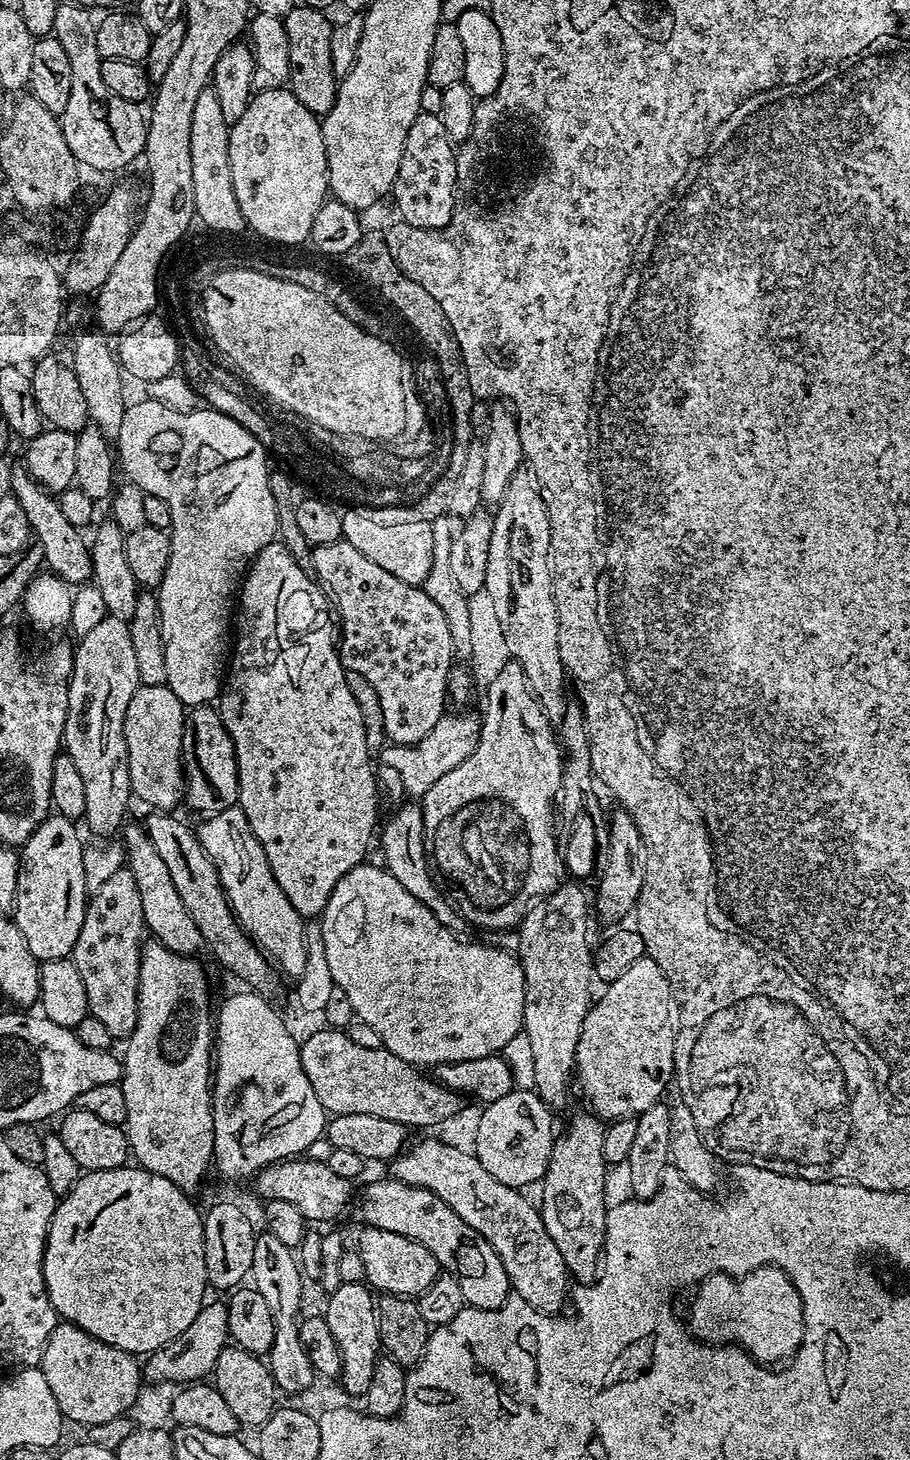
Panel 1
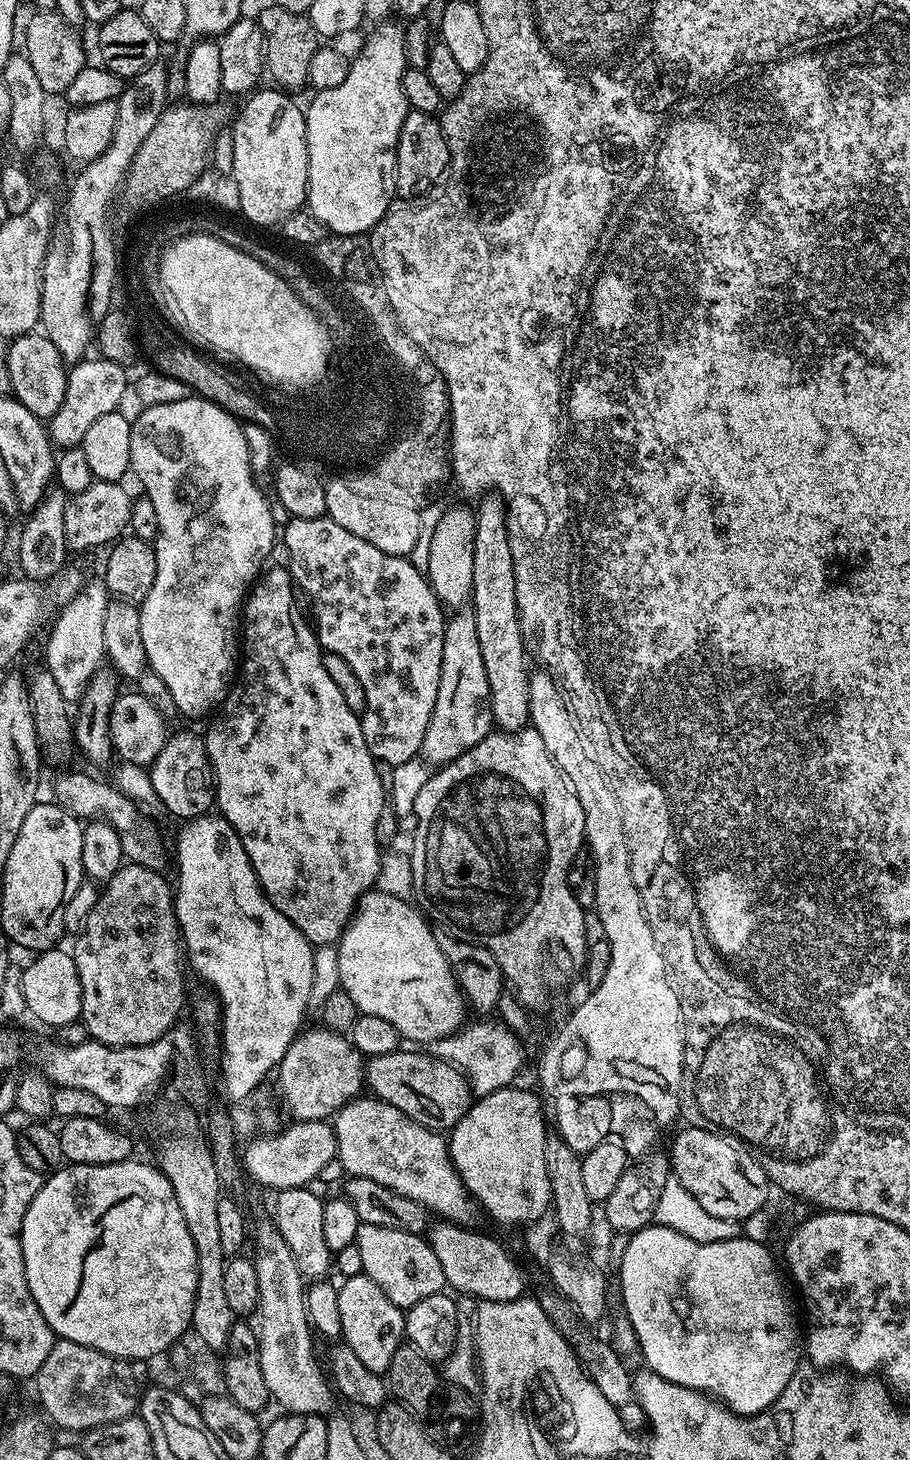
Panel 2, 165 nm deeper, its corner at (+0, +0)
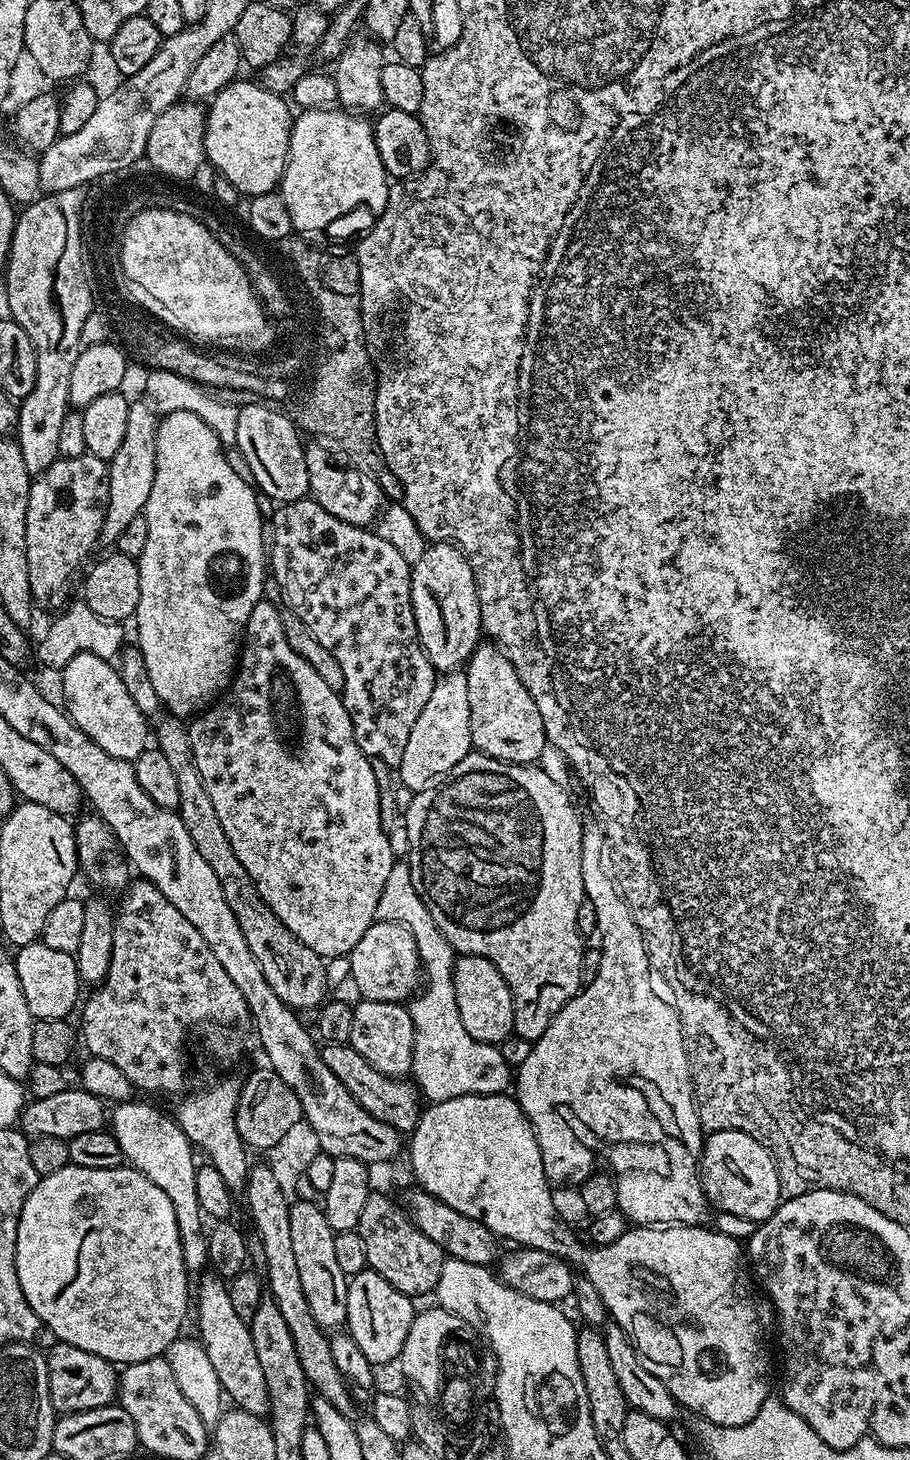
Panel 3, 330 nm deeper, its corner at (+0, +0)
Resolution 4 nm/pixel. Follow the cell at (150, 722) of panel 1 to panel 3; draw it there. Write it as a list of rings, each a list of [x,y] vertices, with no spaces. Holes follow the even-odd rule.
[[[80,653],[70,660],[59,676],[60,688],[64,691],[63,707],[69,718],[78,726],[78,730],[82,730],[82,734],[86,734],[102,750],[106,750],[106,754],[135,762],[144,753],[144,749],[149,747],[150,720],[142,714],[142,710],[138,710],[134,698],[130,698],[120,677],[119,667],[113,661],[103,660],[92,653]]]

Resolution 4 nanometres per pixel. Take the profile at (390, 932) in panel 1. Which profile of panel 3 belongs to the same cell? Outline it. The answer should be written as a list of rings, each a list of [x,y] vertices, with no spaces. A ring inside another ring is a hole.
[[[376,920],[368,927],[366,934],[350,953],[352,962],[351,983],[356,983],[359,994],[365,1000],[374,1002],[407,1001],[421,987],[422,972],[418,946],[405,924],[394,920]]]

